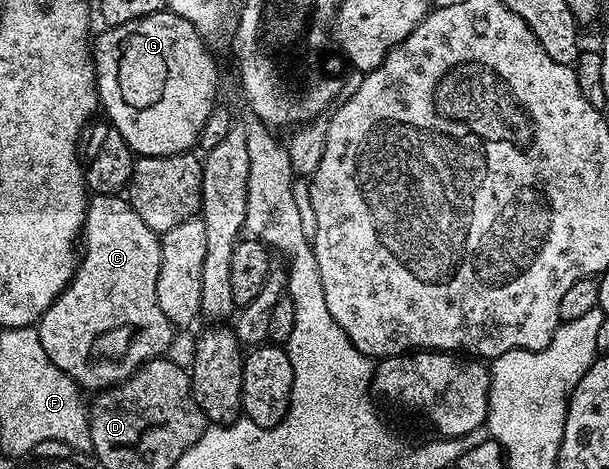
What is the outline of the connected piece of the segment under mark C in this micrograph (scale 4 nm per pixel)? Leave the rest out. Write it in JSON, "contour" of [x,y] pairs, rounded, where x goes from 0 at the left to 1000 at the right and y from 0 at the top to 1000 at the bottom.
{"contour":[[[151,414],[138,463],[135,539],[125,582],[112,612],[97,627],[66,676],[62,701],[76,759],[125,812],[140,834],[176,832],[212,806],[225,783],[248,763],[278,753],[286,697],[279,680],[259,657],[259,580],[263,578],[263,510],[220,452],[209,420],[187,414]]]}

